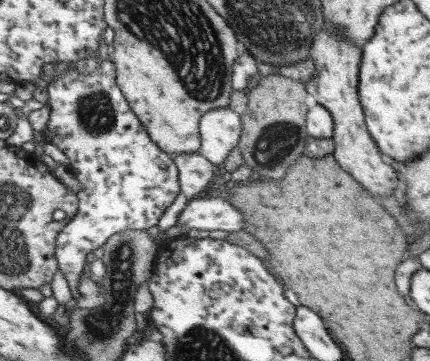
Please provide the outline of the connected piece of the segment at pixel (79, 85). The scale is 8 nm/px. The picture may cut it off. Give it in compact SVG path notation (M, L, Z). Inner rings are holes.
M113 57L104 60L98 70L84 74L72 66L63 75L48 83L51 121L46 138L58 147L69 160L69 167L80 182L79 210L72 221L58 233L56 259L67 281L72 297L79 298L79 279L86 264L90 263L92 251L104 247L105 243L118 232L146 230L159 225L162 216L182 193L179 181L179 167L174 156L165 152L152 138L147 127L131 109L127 96L117 80L117 68Z

